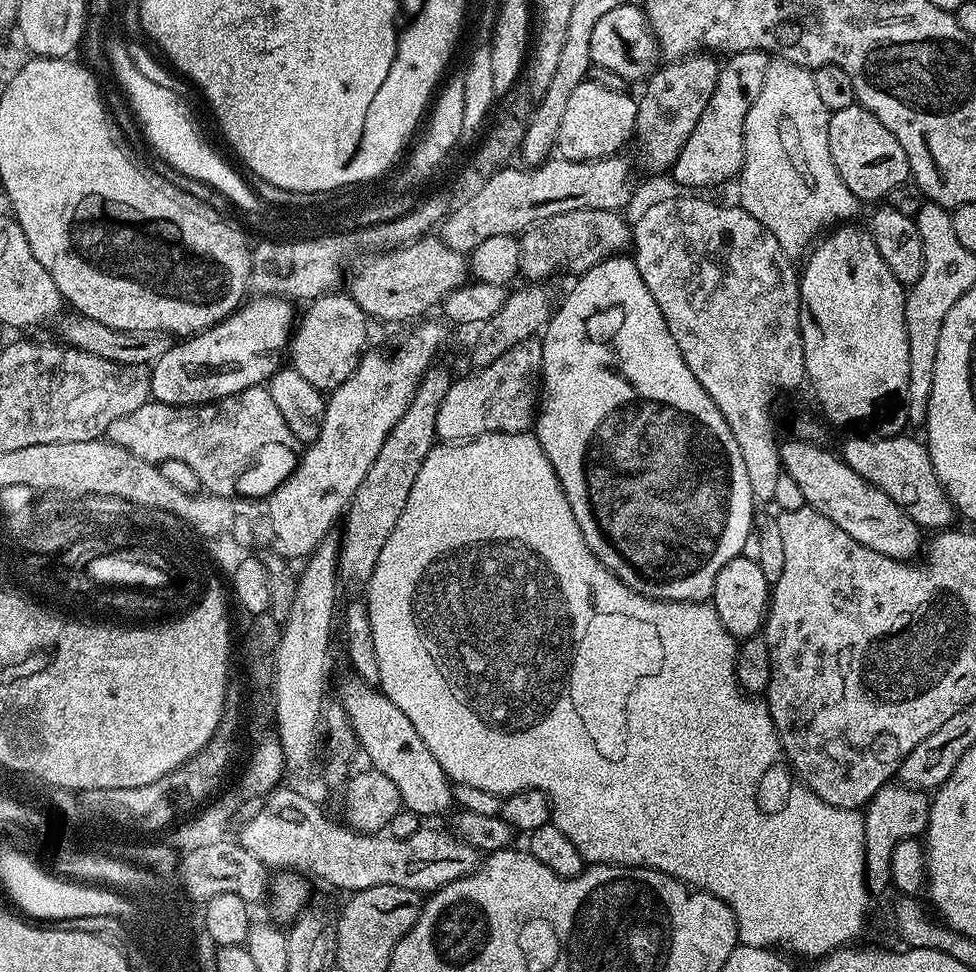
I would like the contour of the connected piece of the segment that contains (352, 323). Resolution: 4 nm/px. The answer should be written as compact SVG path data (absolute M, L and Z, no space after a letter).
M332 292L317 296L307 305L304 317L299 317L290 337L290 353L292 352L291 367L319 388L321 392L331 393L333 388L342 386L354 370L365 350L368 336L368 317L351 295Z

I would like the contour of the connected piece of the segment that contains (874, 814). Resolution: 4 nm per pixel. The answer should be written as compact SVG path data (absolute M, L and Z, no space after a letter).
M899 782L883 784L863 809L864 874L869 893L884 892L892 884L891 858L900 842L923 837L928 830L930 796L927 791L911 788Z

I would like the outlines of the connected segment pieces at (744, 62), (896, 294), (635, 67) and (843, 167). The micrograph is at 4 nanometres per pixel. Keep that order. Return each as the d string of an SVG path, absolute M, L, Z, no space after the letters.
M732 54L721 63L718 86L714 94L710 94L710 102L706 102L706 110L702 110L702 118L698 118L698 126L694 126L694 134L686 138L686 146L682 146L670 169L670 176L685 184L688 187L685 189L704 190L700 188L712 188L726 183L731 176L732 179L739 177L744 164L746 114L750 114L750 106L762 90L768 61L769 57L764 54Z
M844 222L833 227L827 234L821 235L819 239L811 245L806 259L802 264L800 278L800 333L802 334L802 346L804 347L804 370L807 383L812 383L812 388L816 391L816 400L820 403L820 408L836 424L864 424L867 420L877 420L881 424L883 435L897 435L896 428L901 423L905 423L904 415L904 395L906 386L910 378L910 354L908 353L908 339L906 338L906 314L904 313L904 298L906 295L905 285L890 274L890 266L882 262L882 254L878 254L878 246L874 246L874 238L867 227L855 228L857 225L852 222Z
M626 2L614 10L609 10L603 18L598 18L594 26L592 37L590 37L590 58L597 69L605 68L624 80L640 80L652 75L658 67L658 49L656 39L650 30L647 18L644 17L644 9L639 3Z
M859 102L846 106L846 110L838 110L828 117L828 133L830 134L830 158L834 158L834 166L850 186L850 190L861 202L880 200L888 196L899 184L909 183L908 159L906 150L898 146L898 138L870 114Z

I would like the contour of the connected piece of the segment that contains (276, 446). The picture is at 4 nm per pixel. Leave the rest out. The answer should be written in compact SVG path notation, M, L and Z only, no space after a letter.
M264 386L247 388L236 396L199 407L149 402L134 414L118 418L106 436L148 464L158 466L163 460L186 462L213 496L268 496L298 463L296 435L286 426L282 410L274 406L274 398Z

